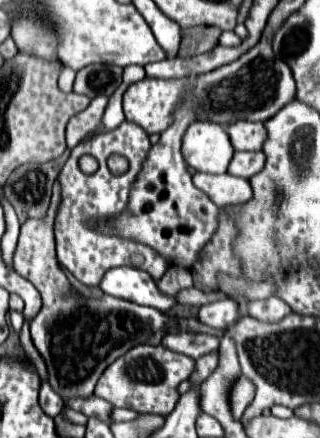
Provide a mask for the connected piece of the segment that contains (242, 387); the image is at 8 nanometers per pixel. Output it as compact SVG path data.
M240 376L238 382L232 388L234 418L240 418L244 414L244 410L250 406L252 400L254 400L254 388L252 388L252 384L248 384L248 380L244 380L244 376Z

